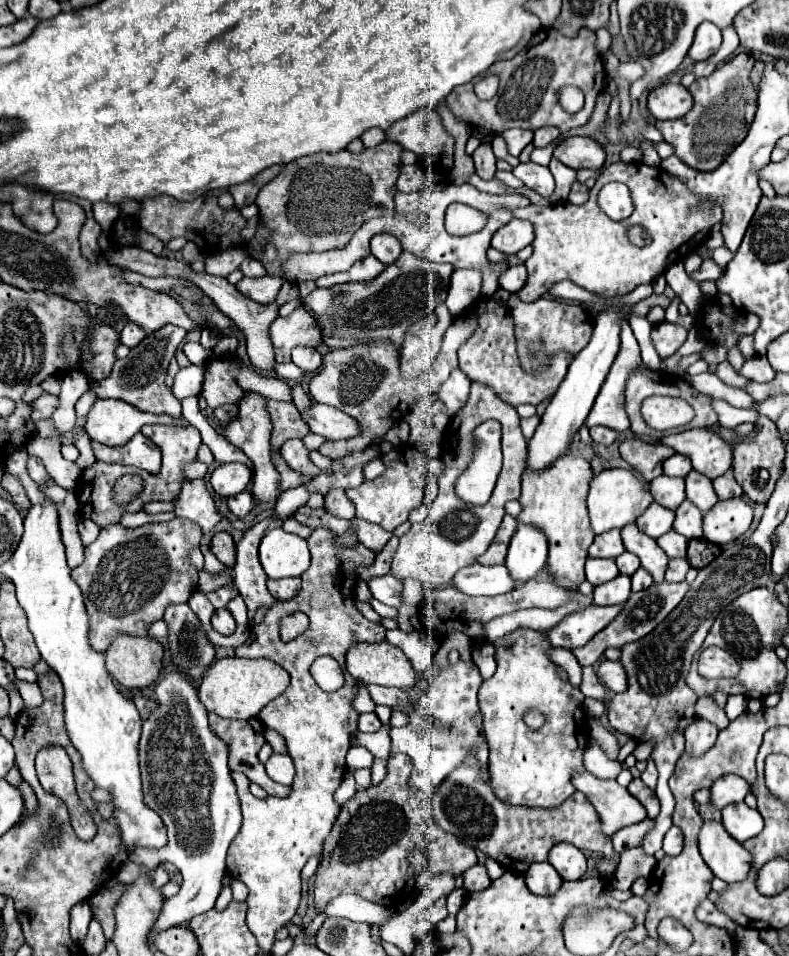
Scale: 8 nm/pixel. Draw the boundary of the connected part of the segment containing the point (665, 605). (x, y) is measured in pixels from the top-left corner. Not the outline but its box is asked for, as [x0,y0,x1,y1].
[572,582,688,666]

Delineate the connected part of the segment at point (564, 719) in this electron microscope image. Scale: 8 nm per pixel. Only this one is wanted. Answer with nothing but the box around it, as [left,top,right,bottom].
[478,628,588,808]

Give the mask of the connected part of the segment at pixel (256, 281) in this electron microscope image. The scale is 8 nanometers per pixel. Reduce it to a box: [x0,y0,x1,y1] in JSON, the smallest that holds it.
[236,276,284,304]

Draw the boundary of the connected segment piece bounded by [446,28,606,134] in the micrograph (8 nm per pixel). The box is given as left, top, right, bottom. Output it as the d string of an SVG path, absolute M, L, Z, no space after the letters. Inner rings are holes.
M542 28L532 38L528 50L516 54L512 60L494 62L488 74L500 74L500 90L492 100L486 102L478 100L478 96L474 94L474 84L480 78L474 78L472 82L454 88L448 94L446 102L460 120L474 126L484 126L494 134L500 134L508 128L522 128L534 132L542 126L556 126L560 132L566 132L570 128L582 126L590 118L596 96L602 92L606 80L600 54L596 50L596 34L586 28L582 28L576 38L566 38L562 34L556 34L556 30L552 28ZM524 62L526 62L526 82L524 82ZM562 86L576 86L584 92L586 104L580 112L568 114L560 106L558 92Z

